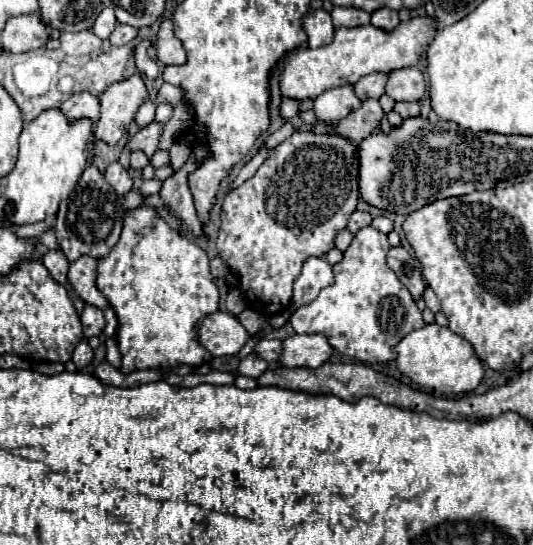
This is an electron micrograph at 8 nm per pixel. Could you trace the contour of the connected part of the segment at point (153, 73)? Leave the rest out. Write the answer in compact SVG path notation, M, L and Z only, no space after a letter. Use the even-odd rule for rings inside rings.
M143 43L137 47L135 63L137 63L139 73L143 73L147 79L155 79L155 77L159 75L159 65L157 65L157 61L155 61L155 59L151 59L151 57L147 55L147 49L145 49L145 45L143 45Z

